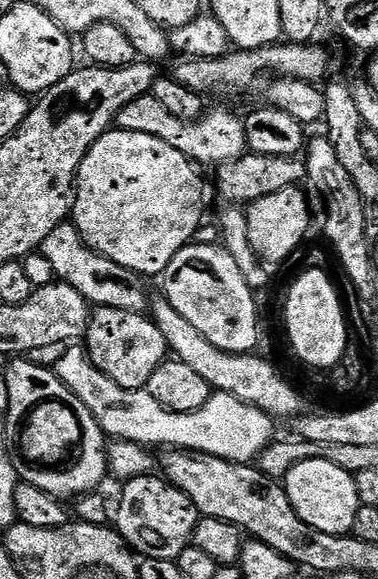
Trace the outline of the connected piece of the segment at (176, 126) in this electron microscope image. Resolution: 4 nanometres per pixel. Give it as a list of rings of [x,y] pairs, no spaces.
[[[150,94],[130,102],[130,106],[122,106],[122,110],[116,115],[115,127],[130,130],[134,134],[150,134],[154,138],[162,138],[162,142],[174,146],[174,150],[181,152],[196,166],[233,164],[248,152],[244,121],[239,115],[236,117],[224,108],[216,108],[213,112],[212,109],[205,111],[198,120],[174,118],[174,114],[168,113],[162,102],[158,102],[158,98]]]

